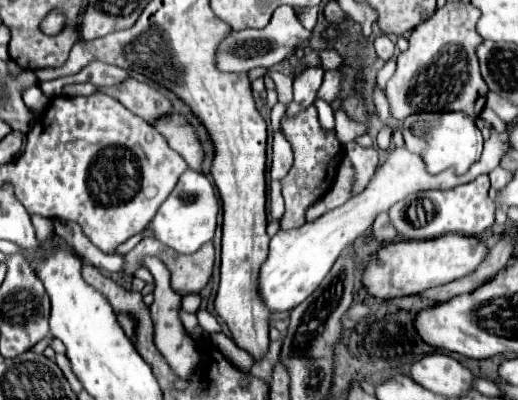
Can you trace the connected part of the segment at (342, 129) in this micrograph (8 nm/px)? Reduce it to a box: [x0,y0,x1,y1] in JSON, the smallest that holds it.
[335,109,367,145]

